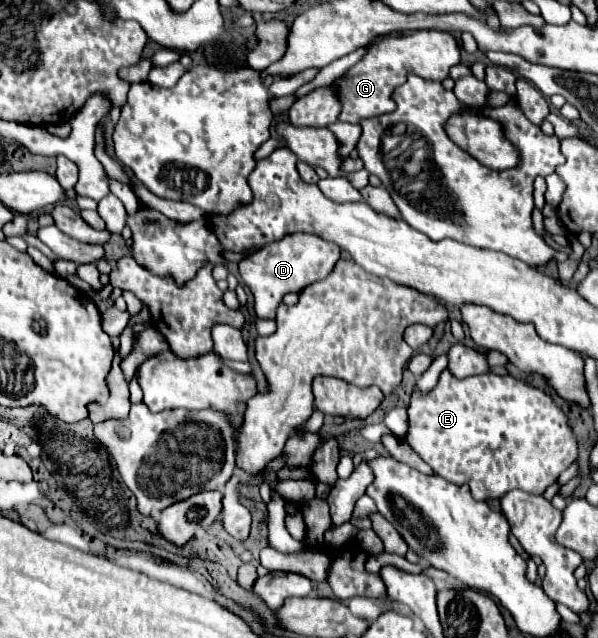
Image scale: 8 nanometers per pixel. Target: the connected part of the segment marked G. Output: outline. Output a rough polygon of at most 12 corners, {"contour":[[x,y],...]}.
{"contour":[[443,30],[385,38],[337,80],[339,120],[393,112],[409,74],[445,80],[461,48]]}

